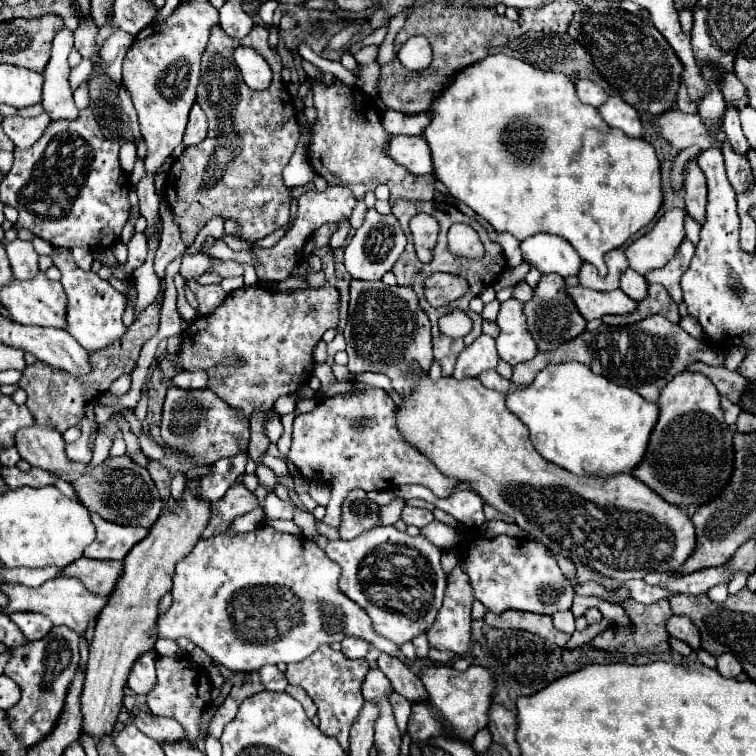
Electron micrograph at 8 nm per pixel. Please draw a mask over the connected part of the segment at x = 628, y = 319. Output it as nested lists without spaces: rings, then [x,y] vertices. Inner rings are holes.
[[[649,284],[649,296],[637,304],[637,310],[625,316],[605,316],[601,318],[605,324],[613,324],[613,326],[625,326],[625,324],[633,324],[633,322],[641,322],[647,316],[653,314],[661,314],[665,316],[669,322],[679,322],[679,312],[677,312],[677,304],[673,302],[673,298],[669,298],[669,292],[657,284]]]

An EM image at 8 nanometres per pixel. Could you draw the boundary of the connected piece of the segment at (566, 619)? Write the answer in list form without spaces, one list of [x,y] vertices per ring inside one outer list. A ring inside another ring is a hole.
[[[571,610],[555,612],[553,614],[553,622],[555,622],[555,628],[561,630],[561,632],[567,632],[567,634],[575,632],[575,616],[573,616]]]

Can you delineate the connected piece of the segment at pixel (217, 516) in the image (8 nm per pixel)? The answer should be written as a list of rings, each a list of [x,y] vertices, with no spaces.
[[[242,483],[233,484],[225,496],[211,504],[211,515],[201,538],[209,538],[225,532],[237,516],[243,516],[259,506],[259,500]]]

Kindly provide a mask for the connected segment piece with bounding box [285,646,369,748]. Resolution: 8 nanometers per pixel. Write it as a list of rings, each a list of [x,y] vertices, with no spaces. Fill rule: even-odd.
[[[321,646],[313,656],[289,664],[287,666],[287,680],[289,684],[301,686],[311,700],[317,704],[319,712],[319,730],[325,736],[335,736],[343,748],[349,748],[349,728],[353,726],[361,706],[363,706],[363,696],[361,696],[361,684],[365,674],[369,672],[367,660],[349,660],[343,656],[343,652],[331,650],[331,646]]]

